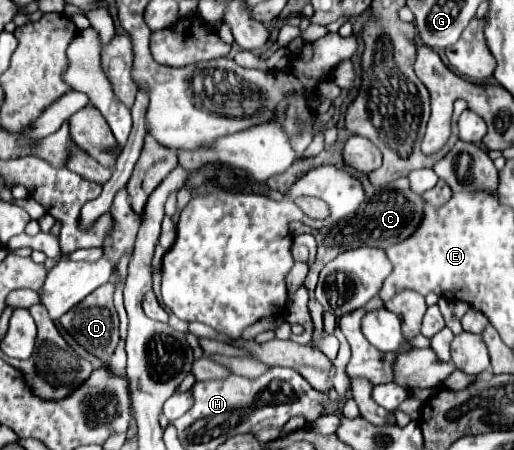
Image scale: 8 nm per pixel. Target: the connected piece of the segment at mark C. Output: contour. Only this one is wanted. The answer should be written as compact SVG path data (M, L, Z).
M361 174L361 184L363 184L363 190L365 190L365 202L361 204L361 208L357 208L357 212L353 216L329 226L329 228L321 228L321 230L311 232L317 240L317 258L309 266L309 274L307 274L305 284L303 284L309 292L315 290L319 270L327 262L331 262L337 254L341 254L345 250L359 248L359 246L371 246L371 248L385 250L385 248L397 244L399 240L409 238L415 232L417 224L421 224L423 198L417 196L415 192L411 192L407 178L399 178L399 180L395 180L393 184L385 186L385 188L375 188L367 180L367 176Z

